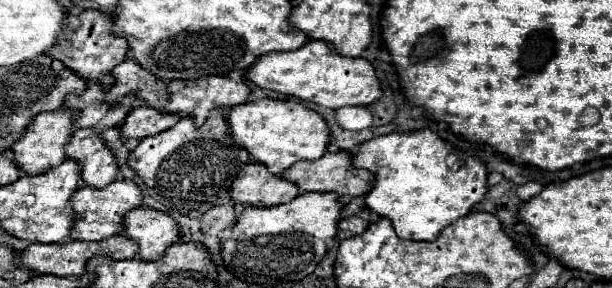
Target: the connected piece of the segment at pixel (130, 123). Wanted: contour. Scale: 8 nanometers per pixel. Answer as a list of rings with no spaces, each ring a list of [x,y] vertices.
[[[142,103],[128,113],[128,117],[122,125],[122,137],[144,139],[144,137],[150,137],[150,135],[170,129],[172,125],[176,125],[178,119],[180,119],[180,115],[164,113],[164,111],[158,111],[150,105]]]

